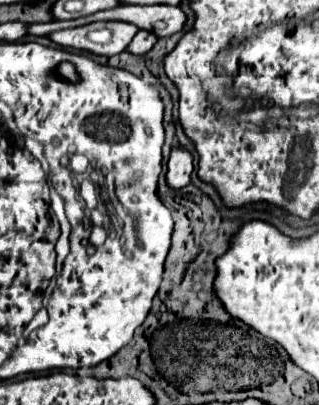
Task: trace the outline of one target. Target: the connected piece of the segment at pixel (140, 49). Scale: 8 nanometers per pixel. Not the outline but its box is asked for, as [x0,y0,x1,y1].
[126,30,158,54]

